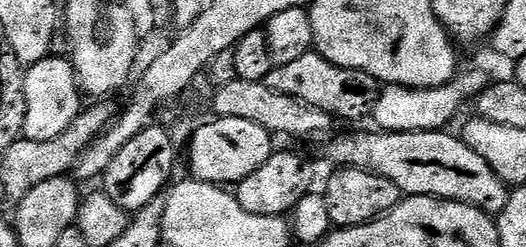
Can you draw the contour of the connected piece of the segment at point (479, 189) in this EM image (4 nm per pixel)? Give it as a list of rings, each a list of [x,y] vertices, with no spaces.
[[[444,130],[375,133],[342,135],[336,142],[335,165],[386,176],[386,180],[394,180],[394,184],[398,184],[404,196],[444,198],[448,202],[476,206],[493,216],[499,216],[502,208],[506,208],[510,186],[455,133],[448,134]]]

